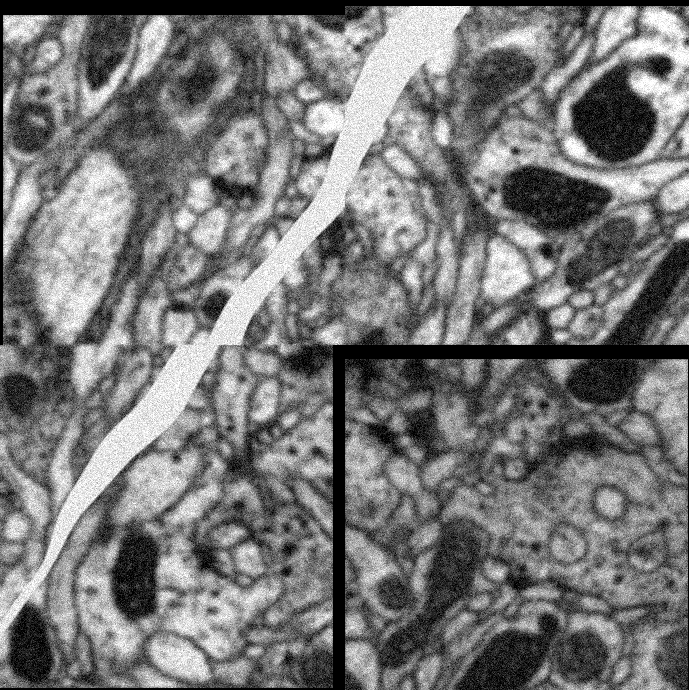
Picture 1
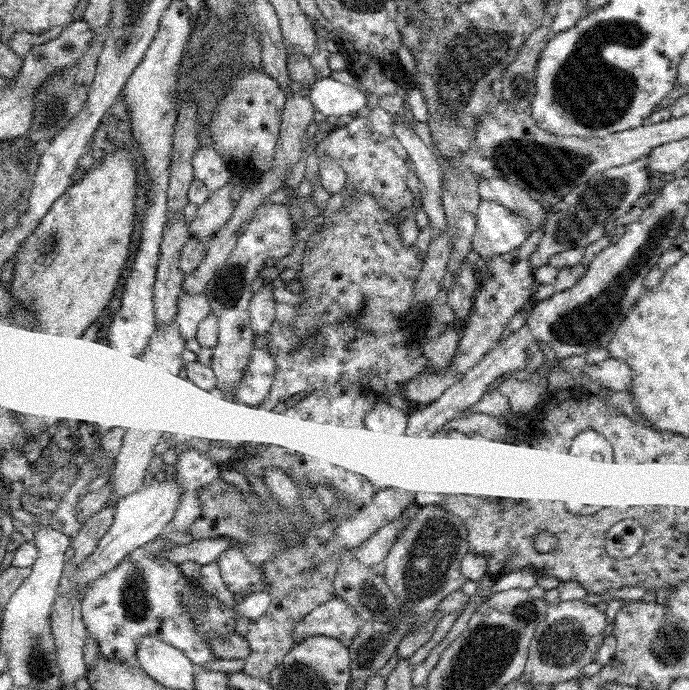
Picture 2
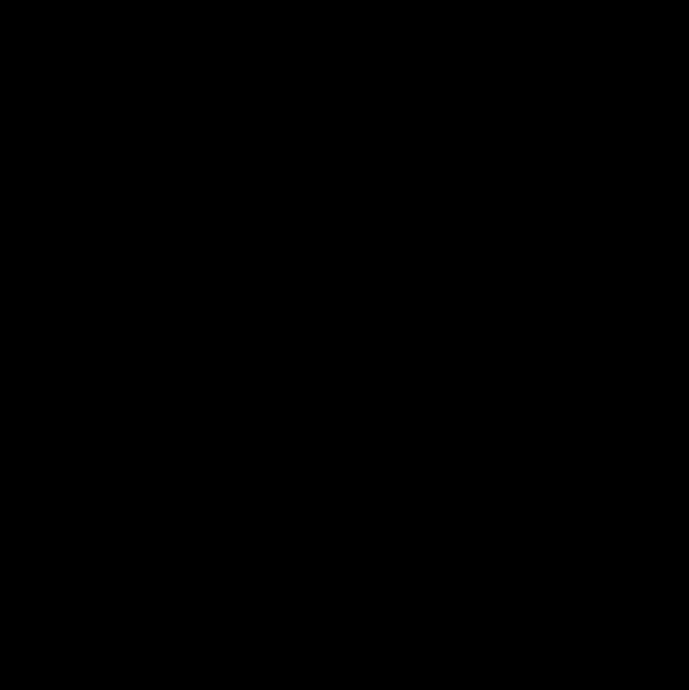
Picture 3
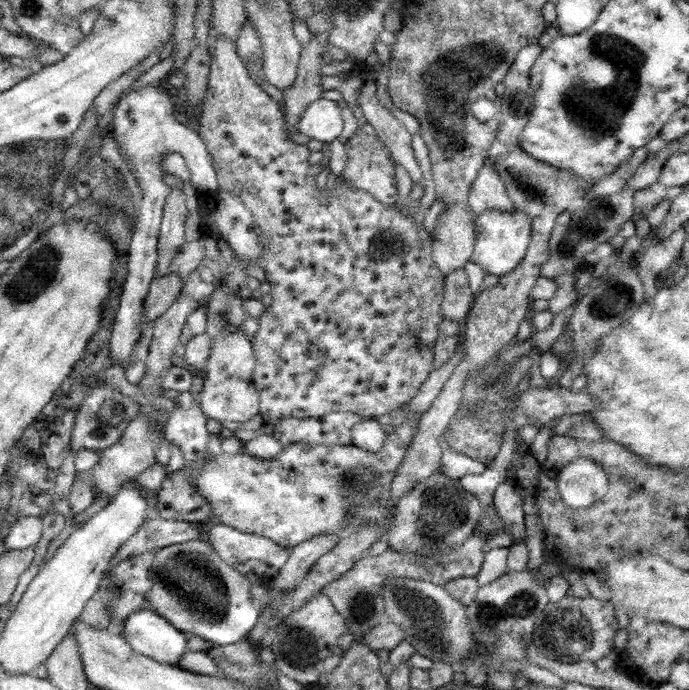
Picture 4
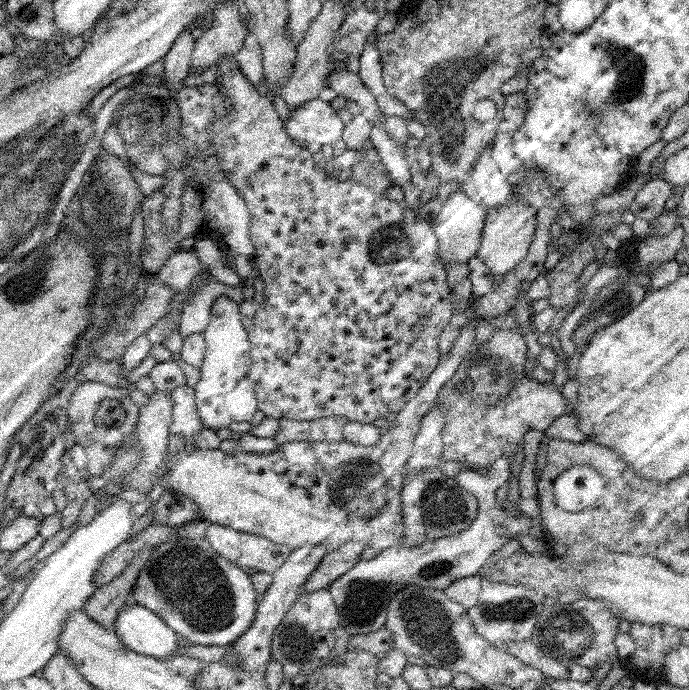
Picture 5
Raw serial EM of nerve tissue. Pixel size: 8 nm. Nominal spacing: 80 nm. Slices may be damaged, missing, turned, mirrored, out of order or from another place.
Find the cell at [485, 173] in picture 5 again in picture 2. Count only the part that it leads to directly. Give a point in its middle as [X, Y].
[507, 194]

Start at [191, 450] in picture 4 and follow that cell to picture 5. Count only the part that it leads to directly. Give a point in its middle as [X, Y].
[185, 422]

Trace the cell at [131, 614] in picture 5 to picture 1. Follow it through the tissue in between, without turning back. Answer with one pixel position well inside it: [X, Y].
[177, 657]

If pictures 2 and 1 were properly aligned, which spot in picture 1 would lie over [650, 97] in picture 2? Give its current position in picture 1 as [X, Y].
[669, 131]

